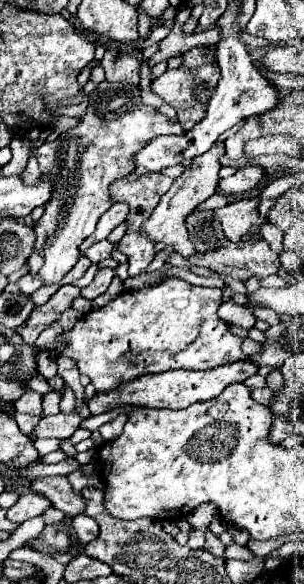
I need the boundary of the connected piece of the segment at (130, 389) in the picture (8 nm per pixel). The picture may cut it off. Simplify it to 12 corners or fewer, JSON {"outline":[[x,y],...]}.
{"outline":[[251,362],[135,378],[87,404],[187,408],[257,372]]}

